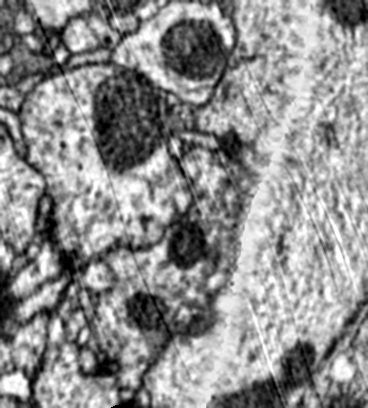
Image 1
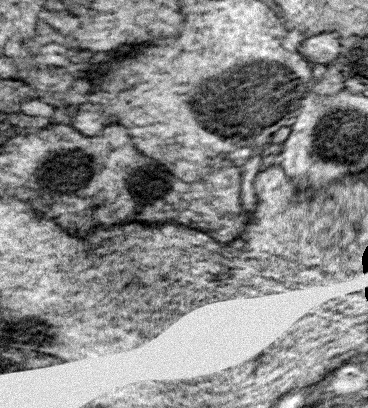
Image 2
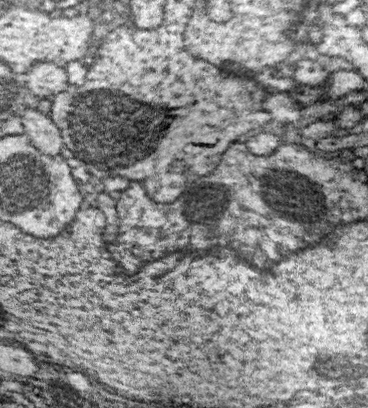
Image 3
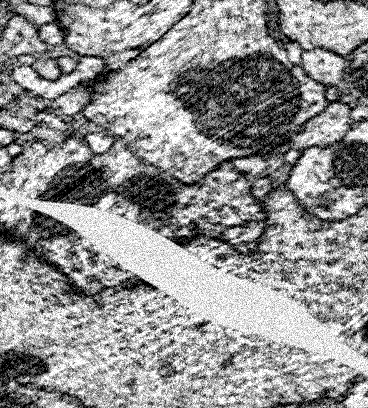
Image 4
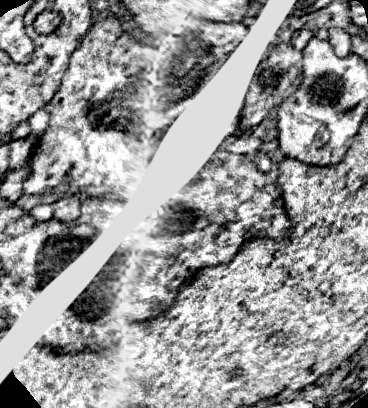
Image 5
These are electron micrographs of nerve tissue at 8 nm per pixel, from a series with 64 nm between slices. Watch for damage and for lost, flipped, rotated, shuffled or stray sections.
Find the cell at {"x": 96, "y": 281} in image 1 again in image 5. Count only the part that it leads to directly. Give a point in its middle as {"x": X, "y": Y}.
{"x": 68, "y": 210}

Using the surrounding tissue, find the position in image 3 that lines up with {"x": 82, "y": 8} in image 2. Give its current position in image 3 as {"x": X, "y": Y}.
{"x": 273, "y": 25}

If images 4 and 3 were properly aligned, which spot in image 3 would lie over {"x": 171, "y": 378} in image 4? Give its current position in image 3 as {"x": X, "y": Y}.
{"x": 186, "y": 366}

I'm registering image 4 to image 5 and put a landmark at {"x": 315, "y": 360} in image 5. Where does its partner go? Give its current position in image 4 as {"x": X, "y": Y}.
{"x": 181, "y": 405}

